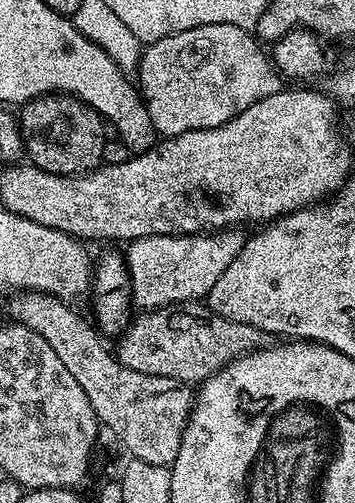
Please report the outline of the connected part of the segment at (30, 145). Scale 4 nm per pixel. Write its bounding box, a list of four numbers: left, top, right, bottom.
[19,95,106,175]

